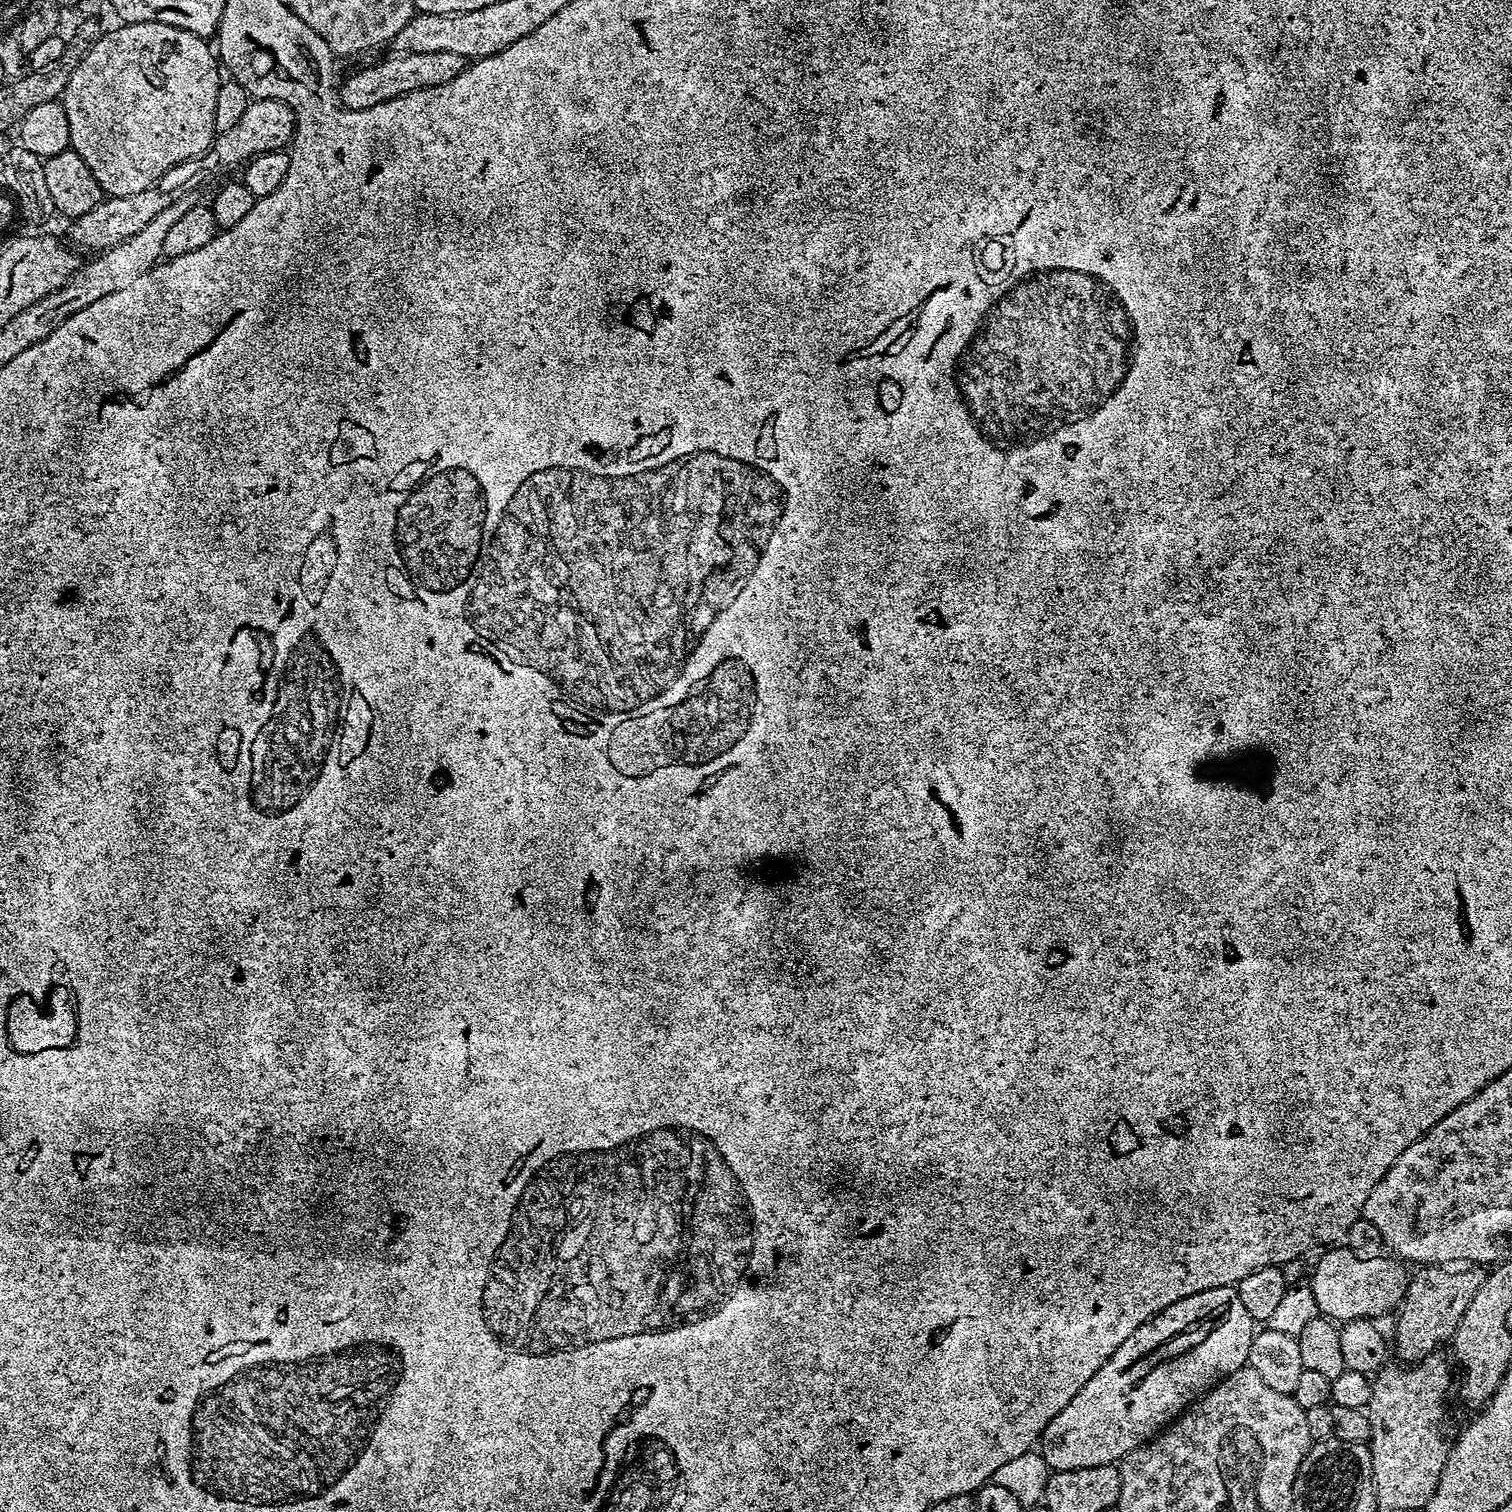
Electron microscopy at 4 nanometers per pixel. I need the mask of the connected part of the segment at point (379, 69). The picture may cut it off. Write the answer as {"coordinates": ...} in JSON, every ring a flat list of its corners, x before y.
{"coordinates":[[426,50,425,52,401,52,384,56,365,68,356,68,344,81,338,84,338,100,349,110,370,110,370,106,378,106,387,100,410,94,414,90,426,90,430,86,446,86,453,78,458,78,466,66,466,58,462,54,453,54,451,50]]}

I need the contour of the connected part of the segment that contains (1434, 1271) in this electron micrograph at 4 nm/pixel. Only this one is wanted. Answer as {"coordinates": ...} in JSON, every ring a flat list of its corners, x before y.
{"coordinates":[[1420,1266,1415,1269,1416,1273,1413,1271,1408,1278,1408,1285,1406,1286,1406,1290,1404,1291,1404,1296,1400,1299,1400,1303,1398,1305,1398,1311,1395,1313,1396,1316,1396,1344,1394,1340,1394,1356,1397,1356,1397,1361,1403,1362,1405,1365,1411,1366,1417,1364,1419,1360,1425,1360,1428,1356,1433,1355,1437,1350,1440,1350,1440,1347,1447,1345,1449,1341,1451,1341,1452,1335,1454,1334,1454,1330,1458,1330,1458,1322,1462,1322,1462,1314,1466,1314,1466,1306,1470,1306,1470,1301,1474,1299,1474,1294,1478,1294,1478,1286,1482,1286,1482,1282,1484,1281,1484,1277,1486,1275,1485,1269,1480,1266]]}

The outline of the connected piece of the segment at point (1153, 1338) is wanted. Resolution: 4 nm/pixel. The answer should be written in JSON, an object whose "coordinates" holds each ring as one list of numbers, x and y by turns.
{"coordinates":[[1235,1287,1202,1290,1202,1294,1190,1294,1190,1298,1174,1302,1174,1306,1166,1306,1166,1310,1138,1326,1138,1330,1134,1330,1134,1334,1130,1334,1114,1354,1110,1354,1102,1370,1098,1370,1098,1374,1094,1374,1094,1378,1090,1378,1090,1382,1070,1398,1062,1414,1046,1426,1038,1441,1040,1457,1052,1472,1106,1466,1123,1460,1126,1454,1163,1432,1189,1404,1196,1403,1219,1380,1247,1365,1254,1335,1253,1329,1248,1327,1250,1321,1246,1310,1242,1310]]}

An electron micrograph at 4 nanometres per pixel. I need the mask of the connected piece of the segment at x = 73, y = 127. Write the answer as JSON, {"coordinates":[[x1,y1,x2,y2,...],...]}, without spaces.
{"coordinates":[[138,22,137,24,121,23,120,28,113,32,105,31,98,42,78,62,78,70,70,74,70,82,66,86,62,103,66,110,66,118,70,121,70,146,90,166,94,178,98,178,98,186,102,186,105,197,111,196,141,196,145,195,148,187,156,186,163,175,171,167,179,163,187,164,204,156,217,136,214,126,214,105,218,99,218,86,222,79,222,68,218,63,217,53,205,37,190,34,190,30,178,30,178,26,166,26,162,22]]}

